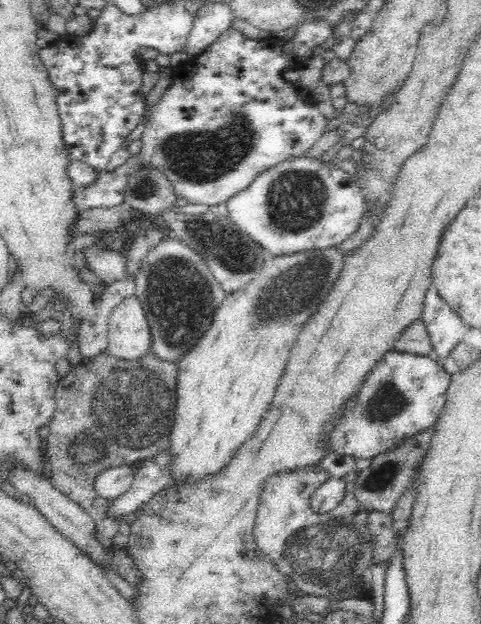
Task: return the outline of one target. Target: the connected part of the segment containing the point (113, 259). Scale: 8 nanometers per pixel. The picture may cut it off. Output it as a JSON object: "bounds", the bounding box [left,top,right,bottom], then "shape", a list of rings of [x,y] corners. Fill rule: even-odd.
{"bounds":[81,246,127,285],"shape":[[[87,246],[81,250],[85,254],[88,267],[105,285],[113,284],[115,280],[123,280],[127,276],[125,257],[119,252],[97,249]]]}

